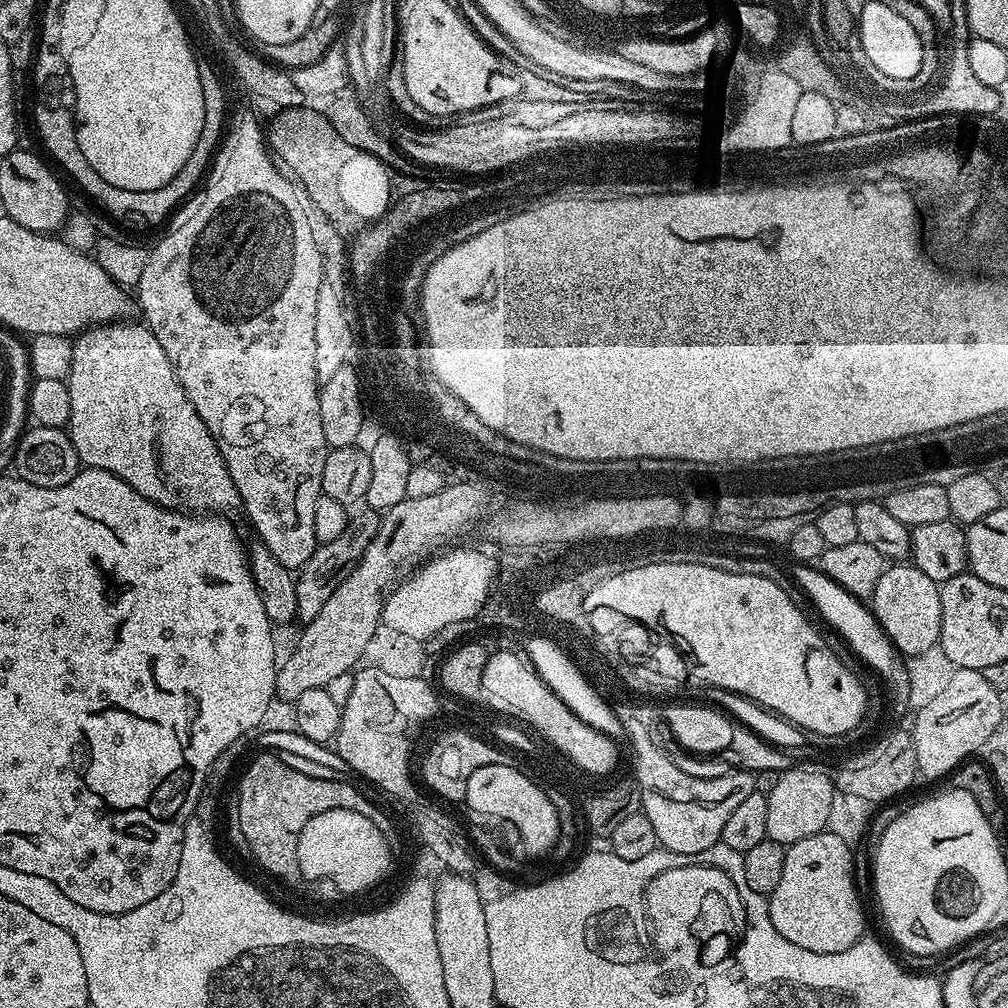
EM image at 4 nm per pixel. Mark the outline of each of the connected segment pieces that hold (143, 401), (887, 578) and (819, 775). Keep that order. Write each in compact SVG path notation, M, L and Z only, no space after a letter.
M113 322L110 324L98 324L91 328L84 329L75 337L72 346L72 365L67 378L68 389L70 390L70 416L66 425L66 431L74 450L78 454L81 465L89 468L101 468L126 482L134 490L138 490L141 500L149 500L159 504L161 508L183 510L189 514L232 514L241 507L240 495L234 486L234 478L230 478L230 470L226 470L226 462L210 434L206 430L206 422L198 418L198 410L194 410L194 402L186 398L186 390L178 382L178 374L174 374L174 366L170 366L170 358L166 358L166 350L162 350L156 335L148 329L147 324L137 322Z
M896 562L885 567L882 578L878 578L878 586L874 586L870 611L892 640L901 657L923 654L940 643L942 630L940 584L926 578L926 574L922 574L922 570L918 570L911 562Z
M792 766L775 777L772 789L767 789L766 830L768 839L782 845L793 844L802 838L825 831L830 818L830 802L837 790L831 775L824 772L811 772L808 768Z

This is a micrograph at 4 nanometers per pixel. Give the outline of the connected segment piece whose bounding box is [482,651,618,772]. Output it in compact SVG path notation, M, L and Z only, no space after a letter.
M519 651L496 652L489 658L486 670L482 670L482 690L484 698L493 709L496 707L498 711L529 724L533 729L528 728L536 736L545 736L552 748L560 745L564 752L571 753L580 764L595 772L611 768L612 750L618 745L617 741L611 740L568 709L566 702L562 702L558 694L548 689L548 683Z

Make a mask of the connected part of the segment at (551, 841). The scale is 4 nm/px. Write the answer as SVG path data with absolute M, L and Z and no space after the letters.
M488 765L474 770L466 784L466 794L463 802L470 802L473 813L480 818L488 818L492 812L506 818L517 827L516 836L519 843L524 843L524 848L532 856L540 856L543 852L551 853L559 838L558 814L546 791L539 788L532 781L527 772L508 765Z

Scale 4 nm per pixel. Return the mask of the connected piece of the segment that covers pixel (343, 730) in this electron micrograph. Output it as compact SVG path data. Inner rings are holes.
M369 666L361 667L352 676L350 698L346 698L340 709L334 749L353 773L356 771L362 779L377 784L392 796L408 800L412 796L412 776L408 773L408 763L412 760L411 734L419 730L420 724L431 721L428 712L434 714L434 690L431 683L424 688L427 679L423 684L416 684L416 677L392 678L393 675Z

